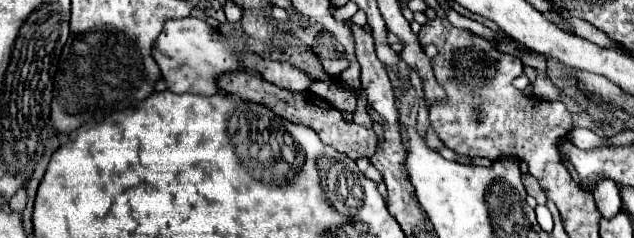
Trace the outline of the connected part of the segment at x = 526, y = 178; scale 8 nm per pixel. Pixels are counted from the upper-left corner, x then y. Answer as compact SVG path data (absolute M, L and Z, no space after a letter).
M529 173L525 175L522 174L522 180L526 193L534 197L539 205L545 205L547 198L538 181L533 176L529 175Z

